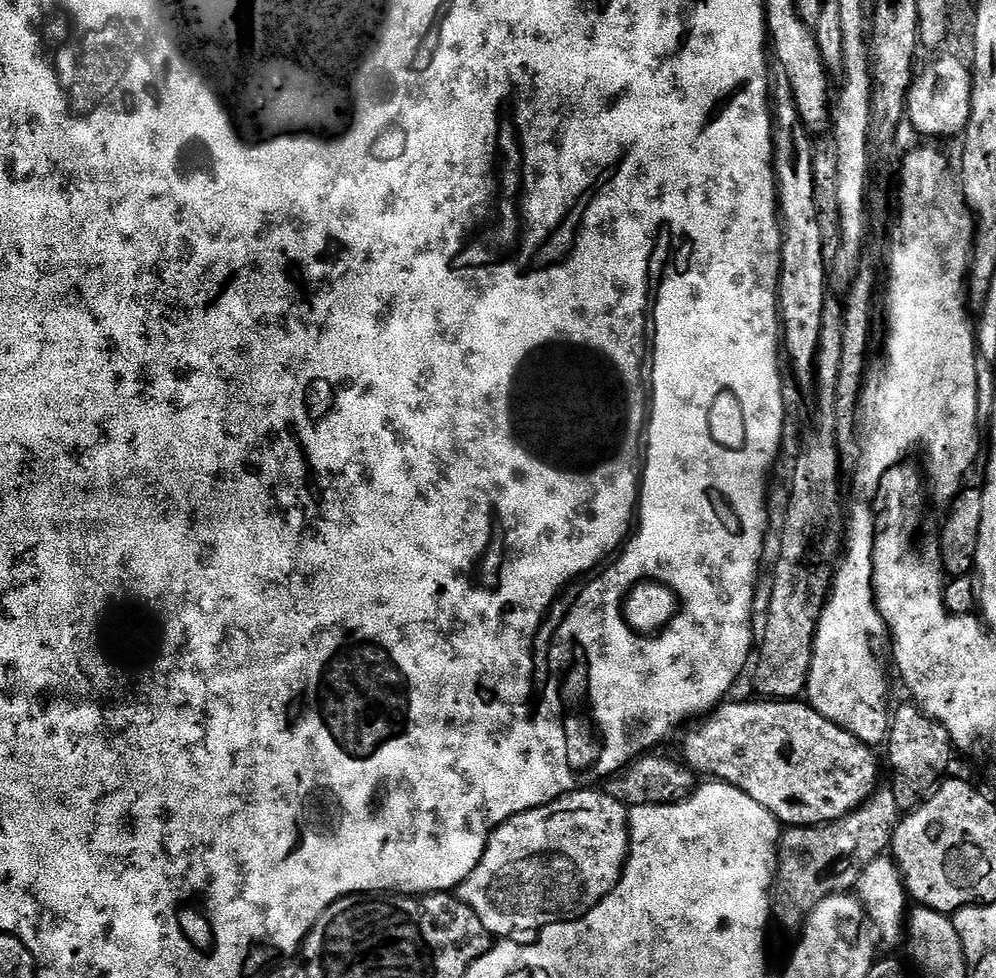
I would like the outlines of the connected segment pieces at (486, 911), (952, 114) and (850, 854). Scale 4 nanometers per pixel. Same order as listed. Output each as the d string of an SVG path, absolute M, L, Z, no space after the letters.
M581 790L510 818L492 831L478 866L460 884L459 900L482 918L486 930L496 938L512 938L515 932L536 934L551 924L585 916L618 886L628 863L628 813L626 805L610 798L607 791Z
M940 56L924 69L917 71L908 90L906 120L916 132L924 136L956 136L966 130L970 122L970 90L972 74L967 63L956 56Z
M891 787L872 793L860 807L841 820L828 824L792 826L781 835L778 845L778 867L774 885L774 916L788 928L799 929L808 913L828 896L855 889L856 880L871 860L889 851L892 835L902 819Z

